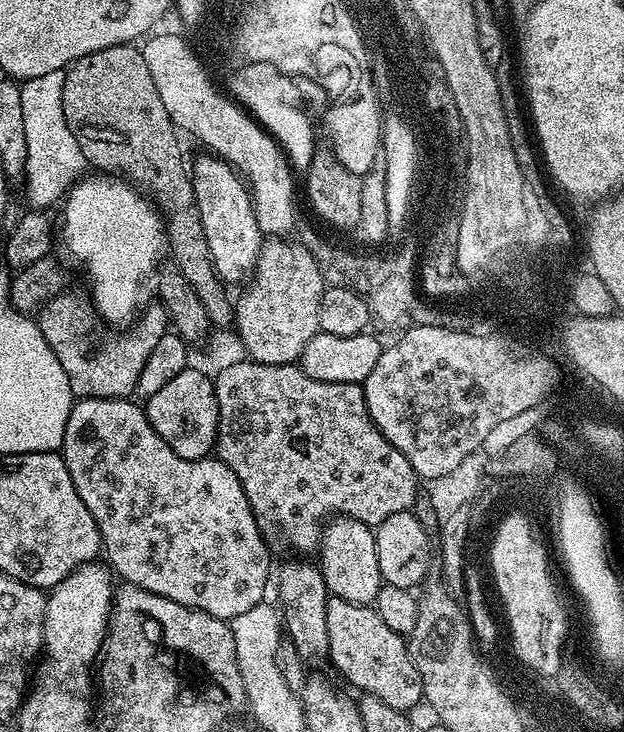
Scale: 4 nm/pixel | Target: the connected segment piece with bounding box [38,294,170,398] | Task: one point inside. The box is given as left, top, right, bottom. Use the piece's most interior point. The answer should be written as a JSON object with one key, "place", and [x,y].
{"place":[115,364]}

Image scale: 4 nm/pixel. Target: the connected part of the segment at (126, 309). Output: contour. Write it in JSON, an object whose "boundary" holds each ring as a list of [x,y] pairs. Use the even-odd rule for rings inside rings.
{"boundary":[[[85,176],[83,178],[77,179],[75,181],[75,183],[73,183],[72,186],[67,189],[67,193],[63,197],[62,207],[64,206],[64,221],[62,221],[60,224],[60,236],[62,239],[64,239],[65,250],[68,251],[69,254],[72,255],[73,258],[76,259],[77,262],[80,263],[82,267],[84,267],[84,272],[86,275],[88,275],[88,288],[90,291],[92,291],[92,304],[93,305],[91,304],[91,307],[94,309],[94,312],[95,312],[94,307],[96,307],[97,314],[100,315],[101,318],[104,319],[106,323],[120,324],[120,325],[116,325],[116,326],[124,326],[124,325],[127,325],[130,321],[133,321],[137,317],[137,314],[141,311],[141,309],[143,309],[145,307],[145,305],[147,305],[149,303],[149,301],[151,301],[153,299],[154,281],[157,279],[158,269],[159,269],[162,261],[165,259],[164,250],[165,250],[165,254],[166,254],[166,224],[165,224],[165,221],[162,219],[161,213],[159,211],[157,211],[157,209],[156,209],[157,213],[155,212],[154,209],[152,209],[151,202],[148,201],[146,197],[139,196],[139,194],[136,193],[135,190],[132,189],[131,186],[128,185],[126,181],[119,180],[119,178],[116,176],[88,176],[85,178],[85,180],[84,180],[84,178],[85,178]]]}

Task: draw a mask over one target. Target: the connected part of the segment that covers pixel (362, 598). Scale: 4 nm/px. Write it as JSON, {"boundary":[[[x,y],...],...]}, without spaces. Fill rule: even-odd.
{"boundary":[[[337,515],[329,519],[323,525],[318,540],[319,556],[318,567],[331,595],[346,598],[346,602],[355,604],[371,605],[375,601],[382,581],[378,570],[376,533],[369,525],[361,520],[353,520],[350,516]]]}

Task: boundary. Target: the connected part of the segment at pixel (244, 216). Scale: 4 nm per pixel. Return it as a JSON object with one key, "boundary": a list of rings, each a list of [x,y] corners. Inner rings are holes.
{"boundary":[[[205,155],[196,165],[191,165],[190,179],[202,230],[206,234],[206,246],[210,250],[214,270],[225,285],[243,285],[256,267],[262,233],[255,220],[255,210],[252,208],[249,191],[236,169],[223,159]]]}

